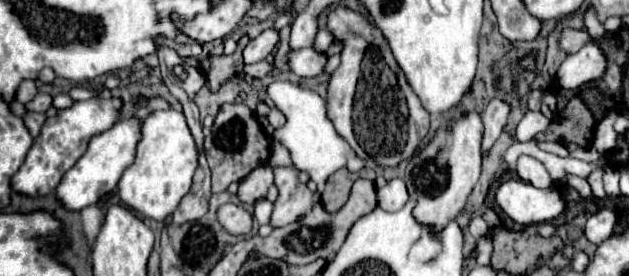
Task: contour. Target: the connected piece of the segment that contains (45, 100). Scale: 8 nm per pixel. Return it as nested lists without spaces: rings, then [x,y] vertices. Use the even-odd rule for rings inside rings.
[[[38,93],[32,101],[26,103],[28,111],[38,111],[38,113],[46,113],[46,109],[52,107],[52,97],[48,93]]]

